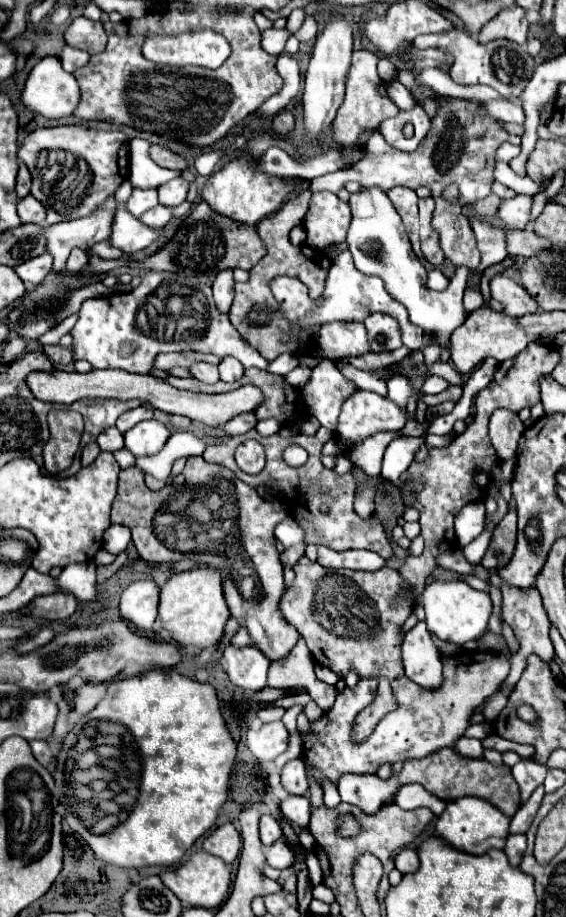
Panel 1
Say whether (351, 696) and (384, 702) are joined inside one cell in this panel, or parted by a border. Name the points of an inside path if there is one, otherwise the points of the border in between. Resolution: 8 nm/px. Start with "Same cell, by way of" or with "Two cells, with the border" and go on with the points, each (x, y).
Two cells, with the border (361, 678), (373, 676), (373, 678), (379, 679), (379, 685), (374, 702), (368, 705), (368, 708), (360, 711), (360, 714), (355, 718), (351, 737)

